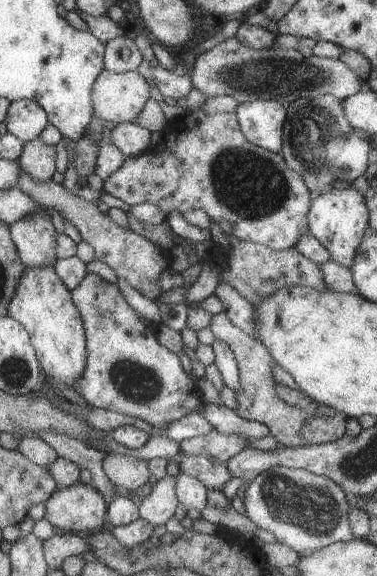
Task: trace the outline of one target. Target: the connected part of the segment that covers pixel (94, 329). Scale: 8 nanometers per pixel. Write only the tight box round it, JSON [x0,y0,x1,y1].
[72,272,204,428]

